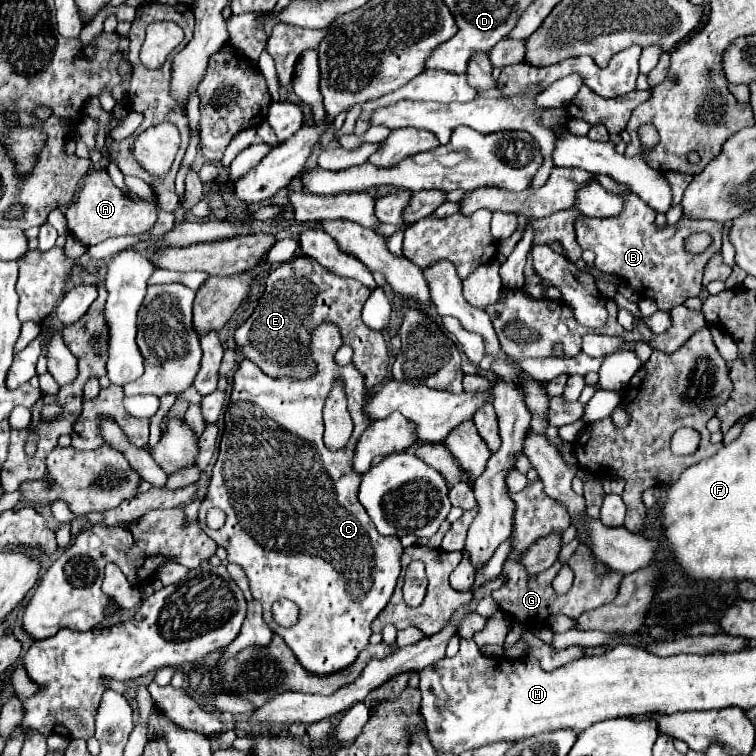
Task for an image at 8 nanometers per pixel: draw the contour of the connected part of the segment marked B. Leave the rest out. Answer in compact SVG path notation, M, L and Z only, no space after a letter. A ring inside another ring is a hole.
M621 193L621 199L623 211L615 217L591 218L579 215L575 219L577 243L581 249L591 249L595 253L595 269L617 275L639 297L653 299L661 311L671 311L673 307L683 305L689 297L697 297L701 293L701 277L707 261L721 251L723 223L683 217L675 227L667 225L665 229L657 229L653 209L635 197L635 193ZM697 231L711 233L713 247L701 255L691 255L683 249L683 241Z

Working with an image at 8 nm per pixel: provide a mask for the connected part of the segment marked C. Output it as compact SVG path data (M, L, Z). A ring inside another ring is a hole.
M323 323L319 325L319 329L315 329L313 333L313 339L311 339L311 357L315 359L317 363L317 375L315 377L309 377L307 381L291 381L291 379L271 379L267 377L255 363L243 359L239 363L239 367L235 369L235 375L233 375L233 391L231 391L231 399L229 399L229 407L225 411L225 431L223 431L223 439L221 439L221 445L219 445L219 457L217 457L217 463L213 467L213 477L211 477L211 483L209 483L209 489L207 489L207 497L203 499L201 503L201 509L199 509L199 525L201 529L213 539L217 541L221 547L227 549L227 561L229 563L239 563L247 577L249 577L249 583L251 583L251 593L255 599L259 599L265 607L263 611L263 617L267 621L267 625L273 629L273 633L281 635L285 639L285 643L289 645L289 649L295 653L295 657L301 661L301 665L305 669L311 669L311 673L335 673L335 669L343 669L347 665L351 665L351 661L355 661L355 657L359 655L359 651L369 643L369 637L371 637L371 621L383 611L383 607L387 605L387 601L391 599L391 593L395 589L395 583L397 583L397 575L401 571L401 555L403 555L403 547L399 543L399 537L383 537L381 533L377 533L375 525L371 525L371 519L367 517L367 511L363 509L363 505L359 505L359 499L355 497L357 489L359 489L359 473L355 473L351 469L351 453L353 453L353 447L355 447L355 441L359 439L359 433L363 433L363 429L371 423L367 421L367 417L363 417L363 405L365 405L365 385L363 385L363 377L361 373L353 367L353 363L345 365L345 367L339 367L335 361L333 361L333 355L335 351L341 347L341 337L339 337L339 329L335 329L335 325L331 323ZM335 383L343 383L345 389L347 389L347 409L349 409L349 415L353 419L353 433L347 441L345 447L337 449L337 451L331 451L325 447L323 443L323 415L321 415L321 409L325 405L325 399L329 395L329 391L333 389ZM209 507L219 507L227 513L227 523L219 529L219 531L213 531L207 527L205 523L205 513ZM279 599L291 599L293 603L297 603L299 607L299 619L297 619L297 625L293 627L279 627L275 621L273 621L273 615L271 615L271 603L279 601Z

